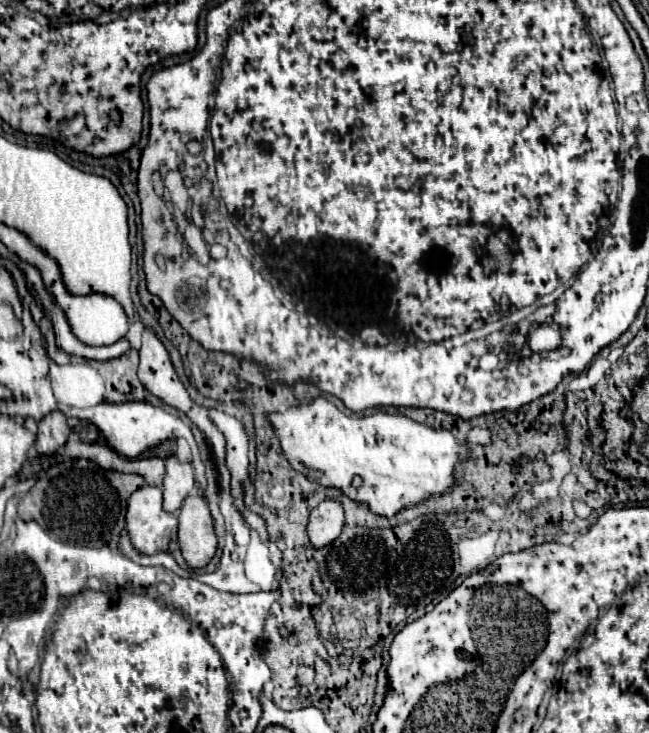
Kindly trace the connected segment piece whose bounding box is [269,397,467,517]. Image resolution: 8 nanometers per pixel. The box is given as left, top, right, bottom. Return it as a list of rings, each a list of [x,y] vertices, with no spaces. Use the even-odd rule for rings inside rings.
[[[323,397],[287,413],[269,415],[269,421],[295,469],[307,471],[317,483],[337,487],[387,517],[421,503],[429,495],[447,493],[455,483],[455,463],[467,455],[465,445],[447,429],[431,429],[409,417],[389,413],[349,417]],[[353,477],[361,477],[361,487],[353,487]]]

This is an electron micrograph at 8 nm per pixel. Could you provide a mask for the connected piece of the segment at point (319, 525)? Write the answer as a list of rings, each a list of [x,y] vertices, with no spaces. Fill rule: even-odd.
[[[325,499],[323,503],[319,503],[309,517],[309,539],[313,543],[313,547],[325,547],[331,541],[335,541],[341,535],[345,523],[345,511],[343,505],[339,501],[333,499]]]

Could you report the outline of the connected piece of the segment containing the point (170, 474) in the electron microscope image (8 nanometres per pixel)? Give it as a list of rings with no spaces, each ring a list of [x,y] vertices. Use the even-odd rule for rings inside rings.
[[[171,455],[165,459],[165,481],[163,481],[163,499],[165,509],[177,511],[183,503],[183,499],[191,493],[195,487],[193,467],[191,463],[183,463],[177,459],[177,455]]]

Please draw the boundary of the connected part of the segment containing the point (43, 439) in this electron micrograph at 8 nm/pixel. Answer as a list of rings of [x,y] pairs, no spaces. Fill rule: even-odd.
[[[53,411],[39,421],[37,429],[37,451],[45,449],[45,455],[61,449],[71,435],[71,427],[67,425],[67,417],[61,411]]]

